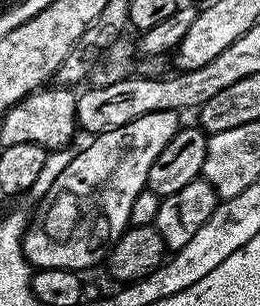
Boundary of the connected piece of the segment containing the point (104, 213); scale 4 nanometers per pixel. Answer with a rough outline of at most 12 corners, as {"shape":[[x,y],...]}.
{"shape":[[180,112],[96,135],[23,237],[32,268],[86,273],[131,221]]}

